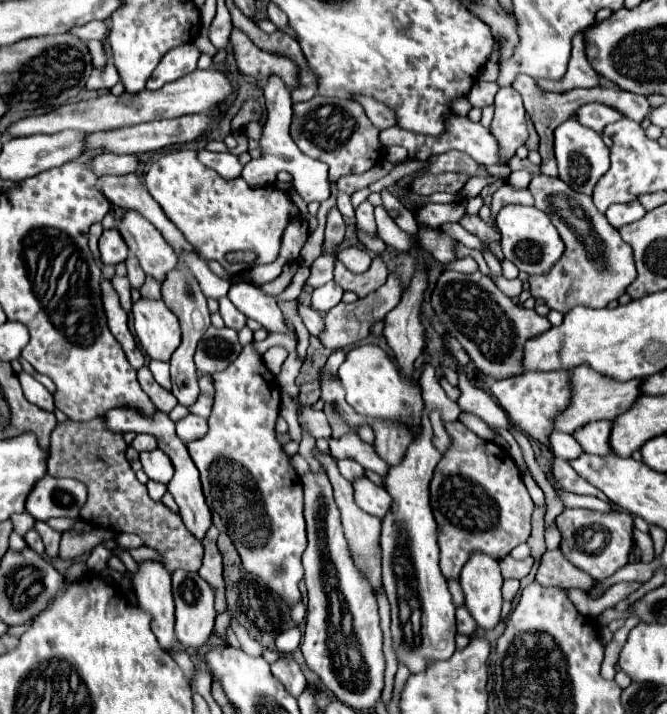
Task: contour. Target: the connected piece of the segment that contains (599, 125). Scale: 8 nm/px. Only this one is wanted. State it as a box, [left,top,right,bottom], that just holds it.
[577,103,625,131]

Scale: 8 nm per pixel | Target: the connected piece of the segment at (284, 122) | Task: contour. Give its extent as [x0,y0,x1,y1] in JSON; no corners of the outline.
[241,77,331,203]

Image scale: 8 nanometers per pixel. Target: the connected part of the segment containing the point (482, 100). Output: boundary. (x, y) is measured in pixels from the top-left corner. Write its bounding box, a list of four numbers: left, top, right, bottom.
[468,81,499,108]

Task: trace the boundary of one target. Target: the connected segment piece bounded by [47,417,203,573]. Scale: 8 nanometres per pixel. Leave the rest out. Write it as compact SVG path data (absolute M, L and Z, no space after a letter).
M101 417L95 419L95 421L87 421L87 423L75 423L75 421L59 423L55 427L55 431L51 433L51 457L47 461L47 471L49 471L51 477L71 477L71 479L77 479L77 481L87 485L87 501L85 501L83 509L79 511L79 517L83 521L89 521L95 527L105 527L107 525L109 529L113 529L117 533L125 531L125 533L139 535L147 547L153 547L163 557L161 563L169 573L173 573L175 569L199 571L201 561L203 561L201 541L197 541L185 529L179 513L173 513L165 503L153 501L147 495L147 487L137 481L135 471L131 469L131 465L125 459L125 441L123 441L121 433L107 431Z

